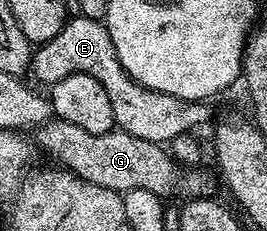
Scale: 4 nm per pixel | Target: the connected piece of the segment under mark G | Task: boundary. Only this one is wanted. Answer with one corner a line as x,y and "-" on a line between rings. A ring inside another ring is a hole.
55,118
35,128
34,141
43,152
45,150
56,157
65,170
111,191
123,193
130,189
150,189
150,193
168,197
177,187
180,191
192,191
188,193
195,193
200,197
212,197
217,194
215,191
218,179
213,172
212,176
208,171
188,169
180,179
181,164
177,163
161,144
131,136
130,133
119,129
94,134
79,128
78,125

